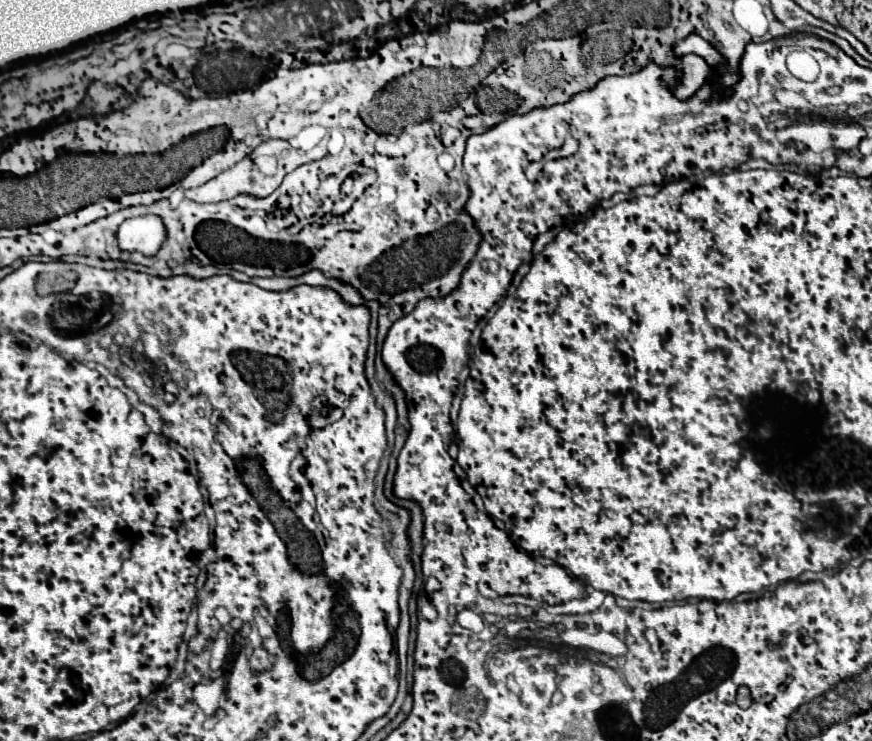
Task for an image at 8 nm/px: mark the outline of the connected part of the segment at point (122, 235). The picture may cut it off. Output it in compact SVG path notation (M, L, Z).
M158 215L130 217L118 227L116 237L120 251L138 251L146 257L152 257L166 241L166 225Z

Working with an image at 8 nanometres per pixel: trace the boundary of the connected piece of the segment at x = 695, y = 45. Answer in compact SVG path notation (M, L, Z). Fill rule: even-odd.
M690 33L688 37L684 37L684 39L680 39L680 41L676 41L674 45L672 45L672 51L674 51L674 55L676 57L684 57L684 55L698 55L698 57L702 57L706 63L708 63L708 67L712 67L712 69L716 69L716 67L720 67L722 63L724 63L724 57L720 55L720 51L712 45L712 43L708 43L708 41L704 41L700 35L696 35L696 33Z

